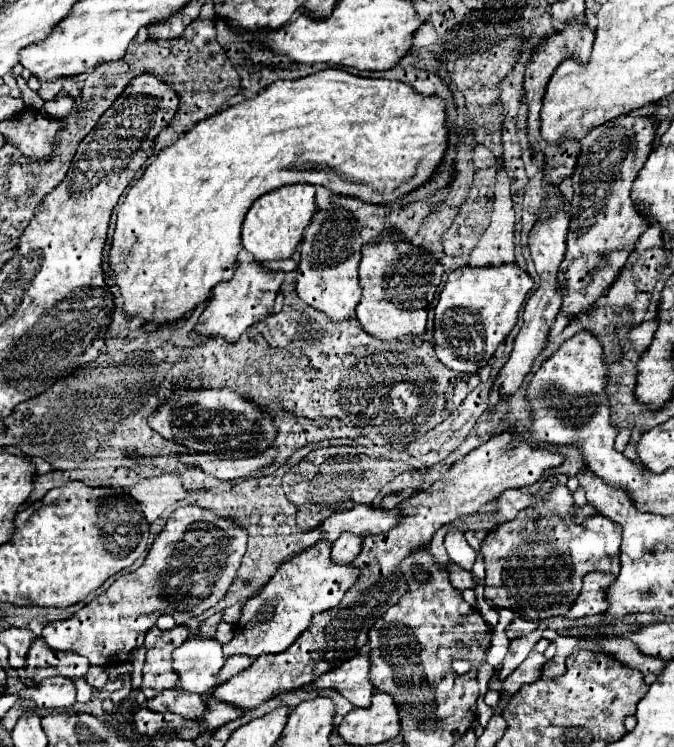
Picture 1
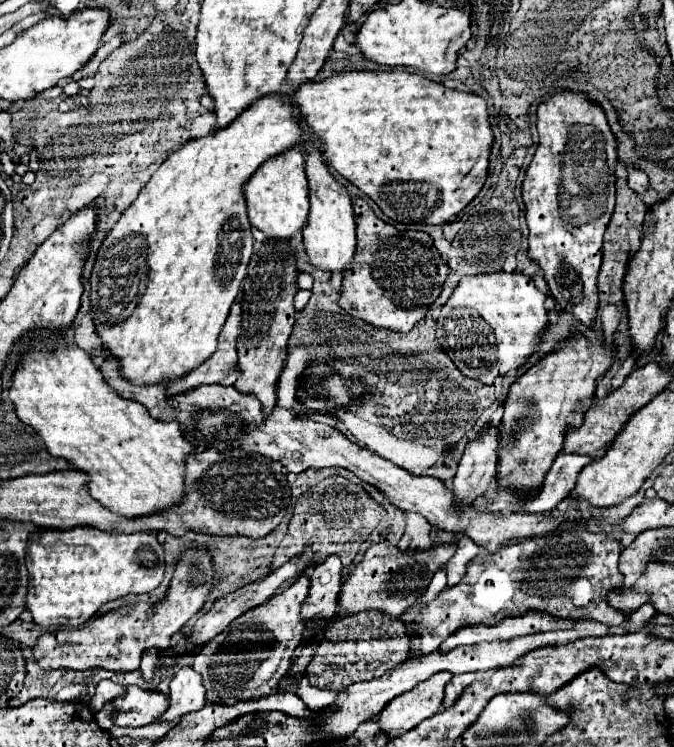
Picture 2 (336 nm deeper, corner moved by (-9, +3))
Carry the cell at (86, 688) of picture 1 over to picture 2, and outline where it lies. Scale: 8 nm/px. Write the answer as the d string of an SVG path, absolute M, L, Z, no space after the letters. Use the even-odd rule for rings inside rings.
M107 701L105 703L105 707L95 715L95 719L97 719L97 723L99 723L99 727L103 727L103 729L111 729L113 727L113 717L115 717L115 713L117 713L117 709L113 707L113 703L111 701Z

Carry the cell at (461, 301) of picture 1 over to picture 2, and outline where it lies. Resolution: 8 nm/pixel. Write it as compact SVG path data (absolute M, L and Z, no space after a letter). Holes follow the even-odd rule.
M519 271L465 275L441 307L437 341L463 375L491 385L495 377L521 367L535 353L535 345L547 323L545 295L535 287L531 277Z

